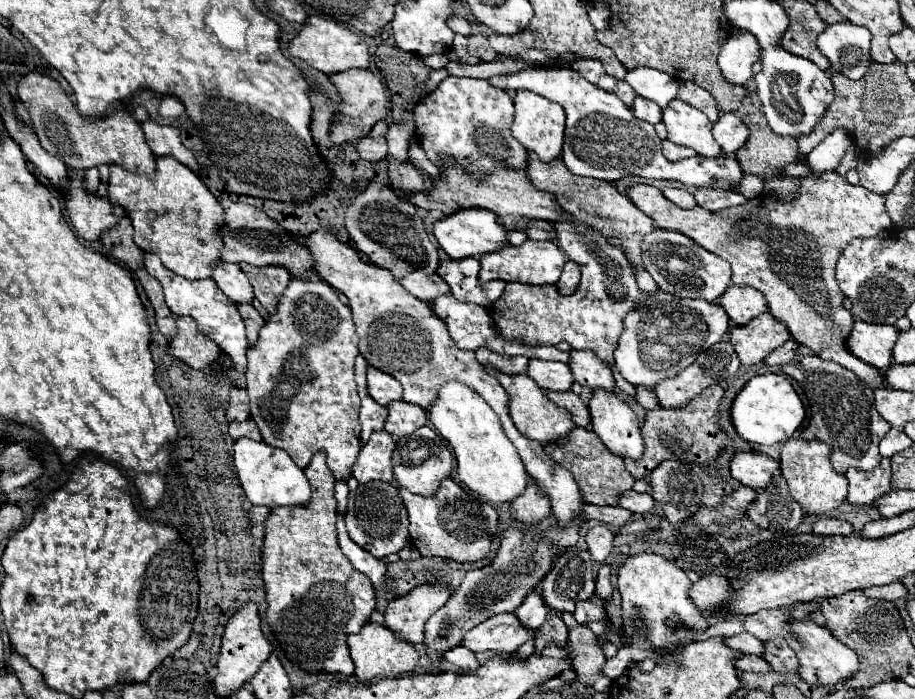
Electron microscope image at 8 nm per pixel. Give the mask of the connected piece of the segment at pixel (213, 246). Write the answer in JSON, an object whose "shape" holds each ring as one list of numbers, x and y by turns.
{"shape":[[156,158,156,176,138,176,132,172,126,172,118,166,110,168,110,180,108,180,108,200,112,204,120,204,134,226,134,242,144,252,156,254,162,264,166,264,168,270,172,270,178,276,184,278,212,278,212,270,218,262,222,262,222,226,224,226,224,210,220,202,210,194,210,190,204,186,198,174,194,174,190,168,182,166,174,158]]}

